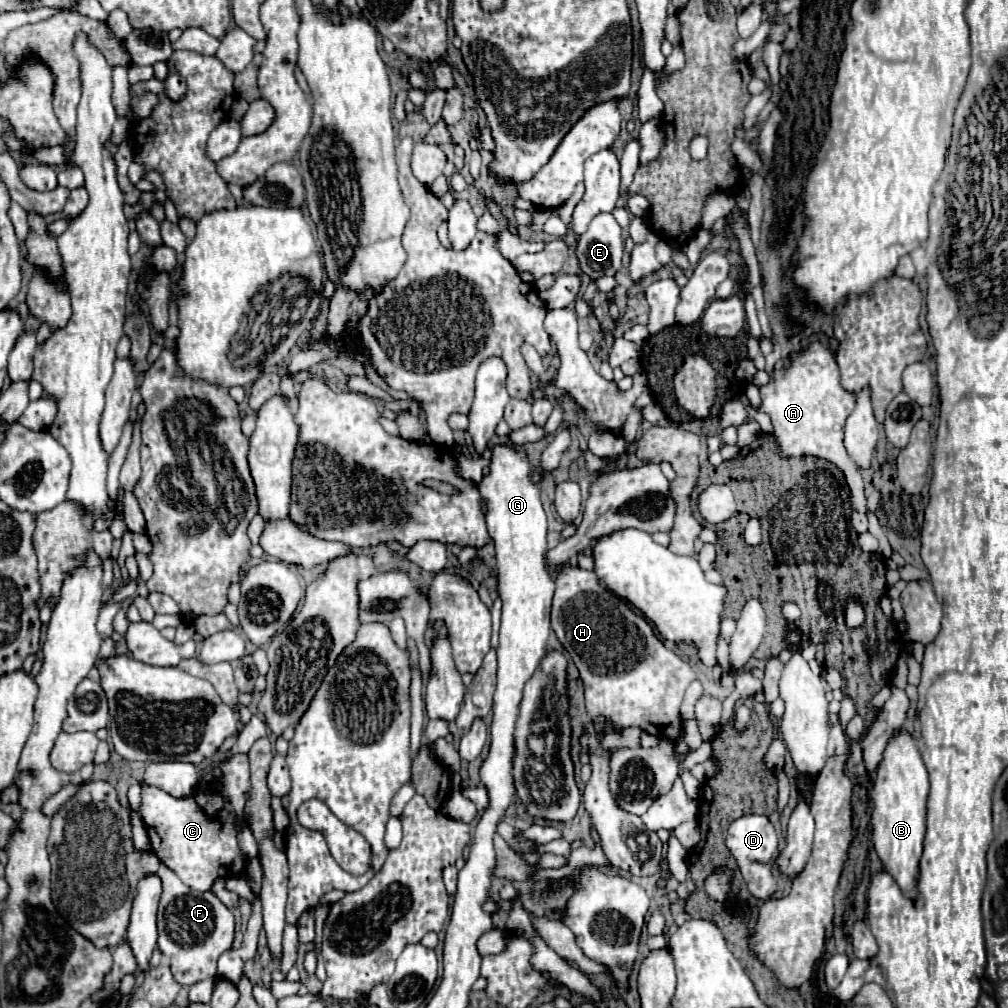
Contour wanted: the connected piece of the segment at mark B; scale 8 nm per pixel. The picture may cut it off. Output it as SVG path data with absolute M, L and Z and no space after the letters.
M898 729L890 737L884 749L884 757L876 771L874 787L870 793L870 831L884 869L890 871L890 875L894 875L902 891L906 891L906 895L910 897L914 897L918 861L922 855L922 841L926 833L926 799L928 773L922 763L916 741L908 731Z

